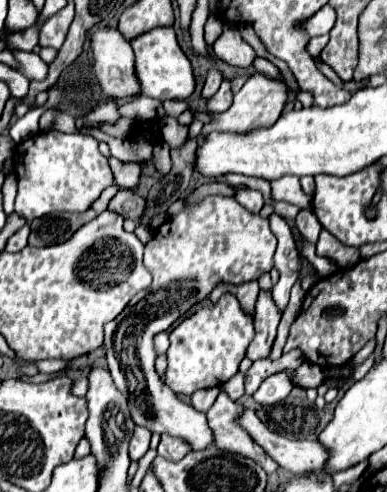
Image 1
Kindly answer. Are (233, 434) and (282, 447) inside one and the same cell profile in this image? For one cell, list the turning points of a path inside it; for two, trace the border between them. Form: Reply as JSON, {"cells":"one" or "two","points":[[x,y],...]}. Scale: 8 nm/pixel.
{"cells":"two","points":[[244,406],[241,413],[237,415],[238,424],[252,436],[266,451],[266,454],[271,459],[274,459],[279,466]]}

